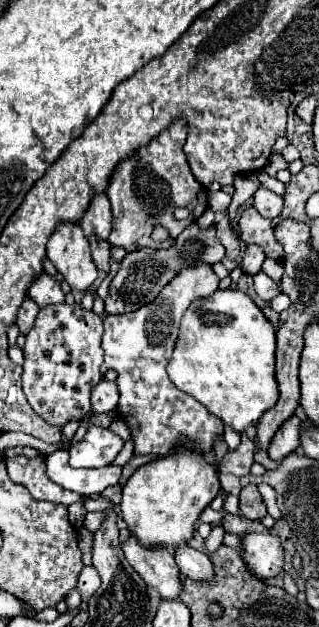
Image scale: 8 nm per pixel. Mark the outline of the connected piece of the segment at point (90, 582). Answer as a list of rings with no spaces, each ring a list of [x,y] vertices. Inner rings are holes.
[[[91,565],[83,567],[83,571],[81,571],[81,575],[79,575],[79,583],[77,583],[77,589],[79,589],[83,601],[87,601],[87,599],[97,591],[99,585],[101,585],[101,579],[99,579],[97,571],[95,571]]]

